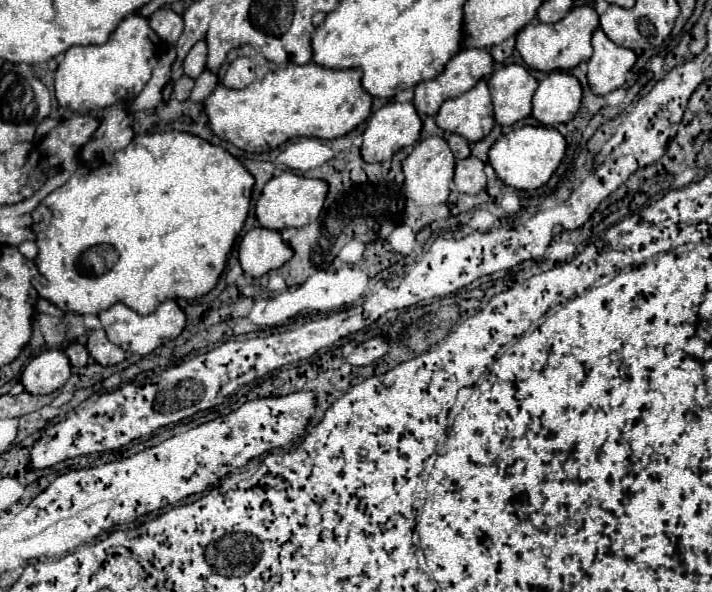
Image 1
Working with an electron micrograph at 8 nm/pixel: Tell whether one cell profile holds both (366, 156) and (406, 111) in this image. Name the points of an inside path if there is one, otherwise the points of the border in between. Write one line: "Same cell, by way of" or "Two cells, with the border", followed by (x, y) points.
Same cell, by way of (367, 155), (380, 146)

